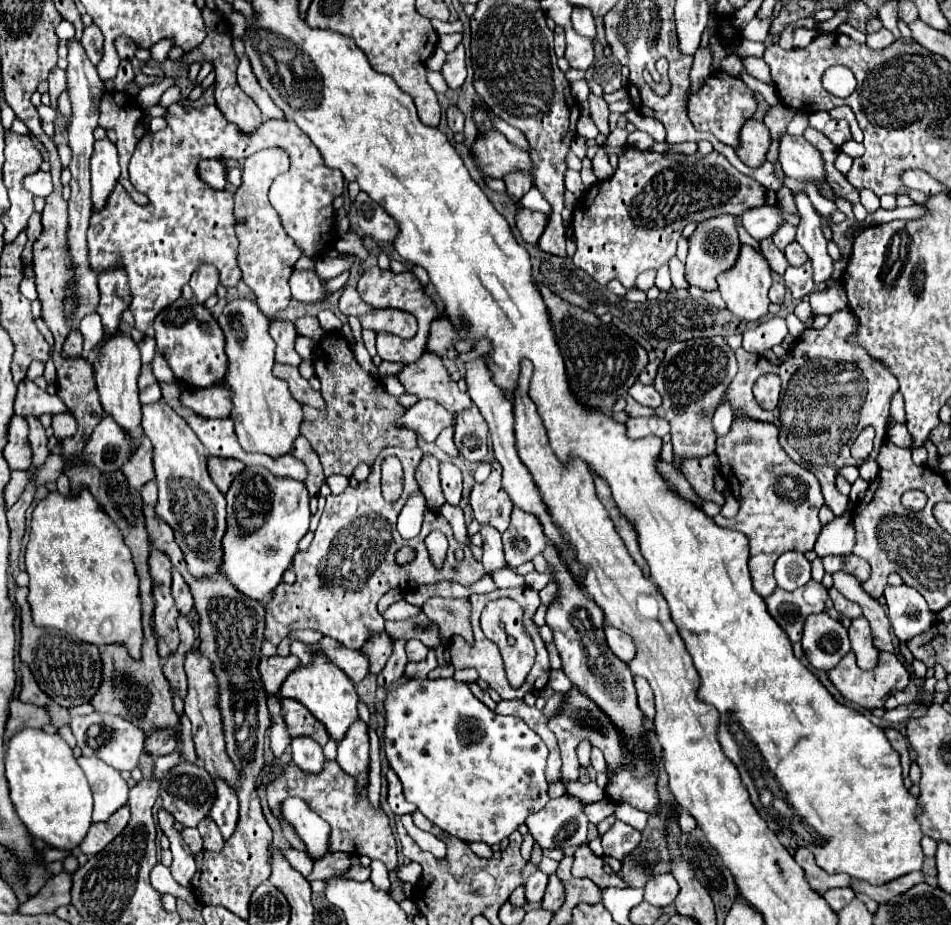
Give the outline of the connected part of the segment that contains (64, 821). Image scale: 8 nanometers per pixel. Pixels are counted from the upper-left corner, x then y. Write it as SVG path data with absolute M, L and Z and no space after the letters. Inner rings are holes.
M23 729L17 735L13 735L7 743L7 753L5 753L5 777L9 781L11 801L15 805L15 811L33 837L47 841L55 849L73 851L75 847L79 847L79 843L85 839L91 827L93 799L85 773L79 767L71 747L65 743L63 737L49 735L43 729Z

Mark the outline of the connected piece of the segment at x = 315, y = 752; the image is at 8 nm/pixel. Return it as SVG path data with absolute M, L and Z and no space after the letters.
M297 737L297 741L291 741L291 749L293 749L293 761L299 769L311 775L323 771L325 755L321 745L309 741L309 737Z

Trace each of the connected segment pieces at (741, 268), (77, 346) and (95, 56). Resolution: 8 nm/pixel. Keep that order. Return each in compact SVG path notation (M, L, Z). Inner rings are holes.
M743 245L737 265L729 273L725 273L725 277L717 277L717 281L719 281L719 293L725 299L727 309L733 315L737 315L745 321L759 321L761 317L767 315L769 305L771 305L771 301L767 297L767 291L771 287L771 267L765 261L765 257L761 253L757 253L753 247Z
M71 331L65 341L65 355L81 355L83 351L83 335L81 331Z
M97 25L85 27L83 37L81 37L81 43L83 43L87 55L91 57L91 61L93 63L99 63L101 61L101 55L103 55L103 35L101 35L101 31L99 31Z

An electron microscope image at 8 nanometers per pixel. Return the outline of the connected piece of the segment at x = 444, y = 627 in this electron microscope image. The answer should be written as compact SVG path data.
M443 597L427 599L427 617L439 625L441 637L451 639L459 633L469 645L475 643L470 623L471 604L468 599L455 600Z

